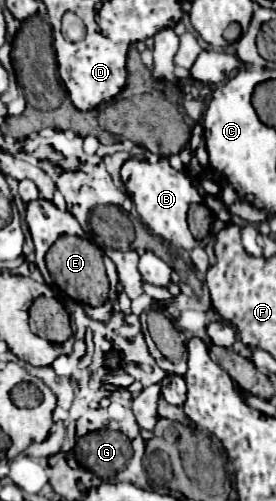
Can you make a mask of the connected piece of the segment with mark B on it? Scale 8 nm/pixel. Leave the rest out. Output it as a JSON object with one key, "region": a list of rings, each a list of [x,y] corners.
{"region":[[[161,157],[157,163],[129,159],[121,167],[121,181],[123,181],[129,197],[133,199],[141,221],[155,235],[159,235],[167,243],[179,245],[179,247],[189,249],[189,251],[199,245],[199,241],[191,235],[191,231],[187,227],[187,211],[189,211],[191,201],[201,203],[203,197],[201,197],[199,189],[191,183],[187,173],[175,171],[165,157]]]}

